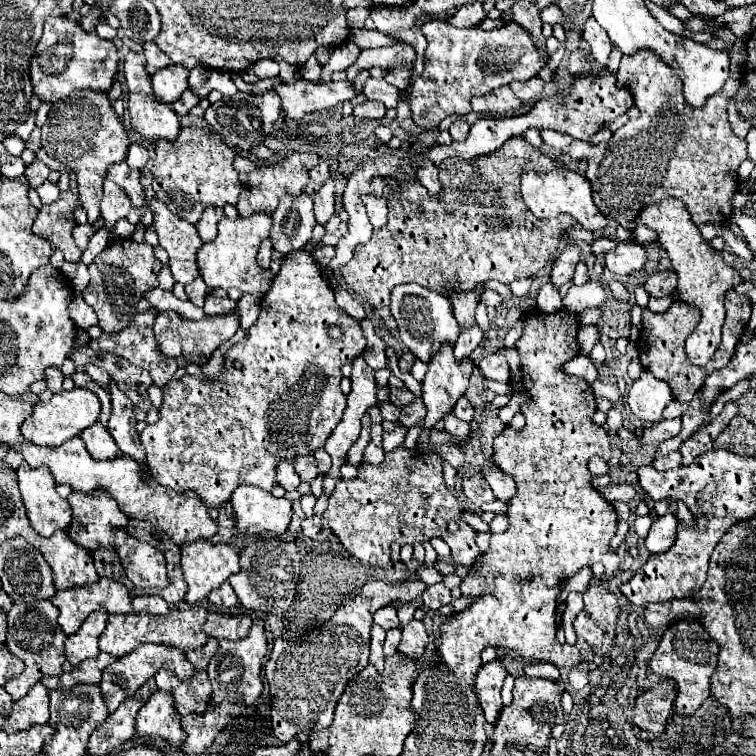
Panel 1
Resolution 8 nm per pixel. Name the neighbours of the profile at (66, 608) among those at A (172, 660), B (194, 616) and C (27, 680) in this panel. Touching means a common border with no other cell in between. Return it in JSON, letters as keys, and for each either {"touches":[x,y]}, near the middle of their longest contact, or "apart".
{"A":"apart","B":{"touches":[120,613]},"C":{"touches":[57,618]}}

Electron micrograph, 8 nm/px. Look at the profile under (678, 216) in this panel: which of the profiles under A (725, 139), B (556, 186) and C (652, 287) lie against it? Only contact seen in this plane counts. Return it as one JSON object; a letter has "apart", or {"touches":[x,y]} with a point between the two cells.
{"A":{"touches":[666,198]},"B":"apart","C":{"touches":[676,277]}}

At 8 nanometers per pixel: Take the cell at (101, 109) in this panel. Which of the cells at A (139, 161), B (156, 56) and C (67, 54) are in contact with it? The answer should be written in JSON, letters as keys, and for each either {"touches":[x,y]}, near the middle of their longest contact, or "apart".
{"A":{"touches":[127,151]},"B":"apart","C":{"touches":[80,89]}}

